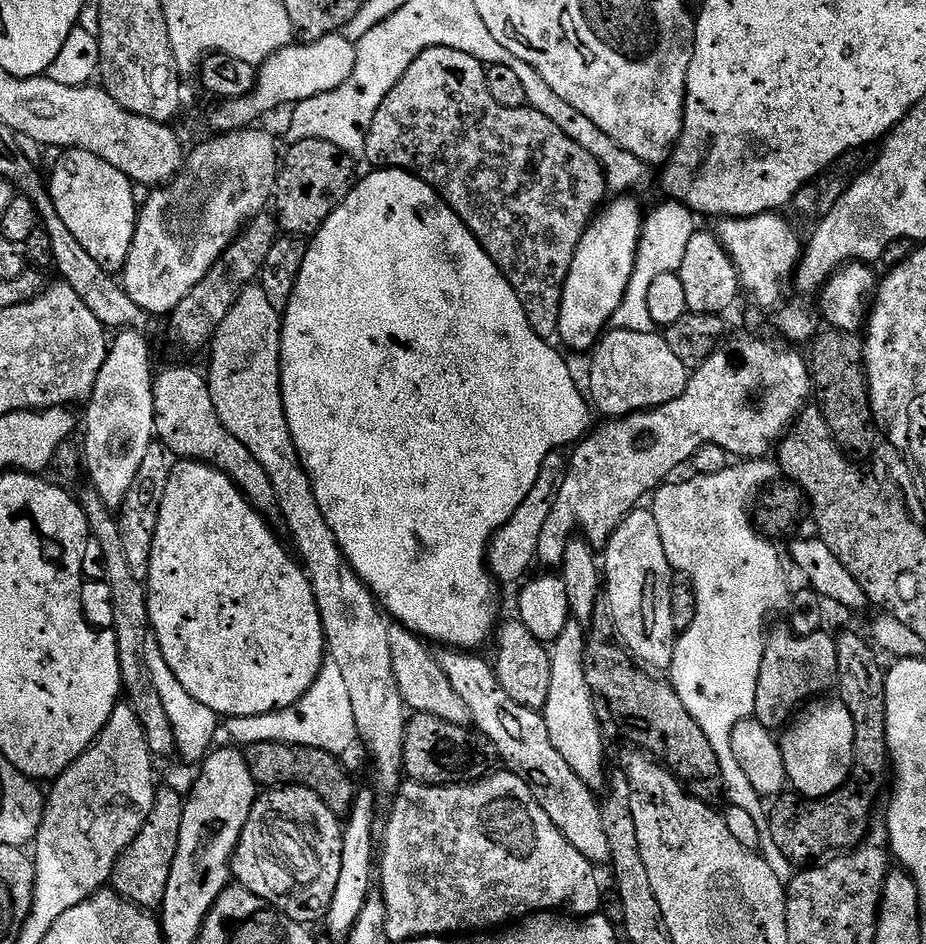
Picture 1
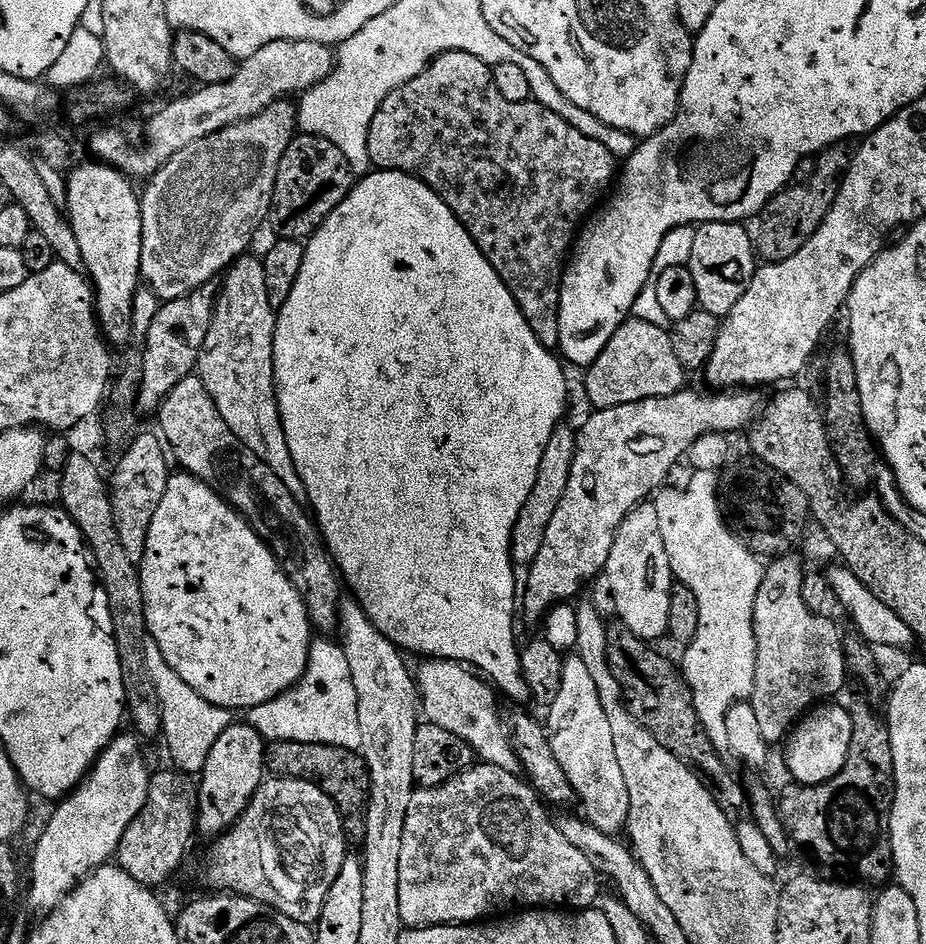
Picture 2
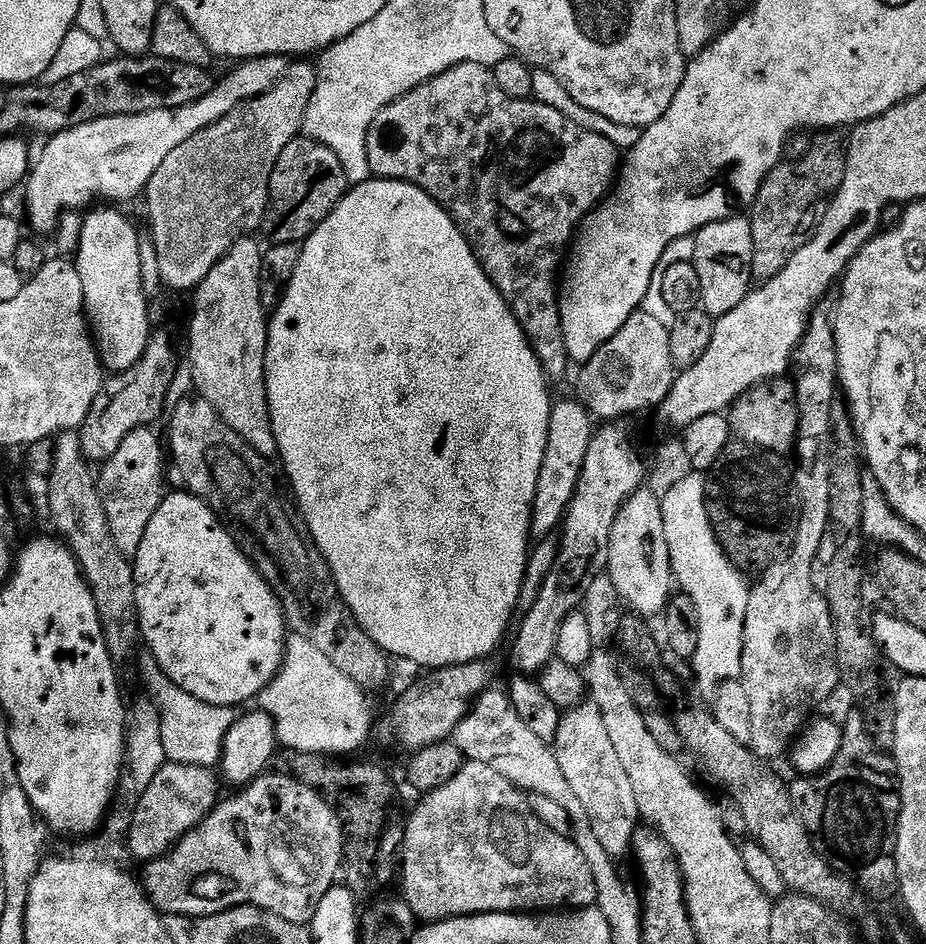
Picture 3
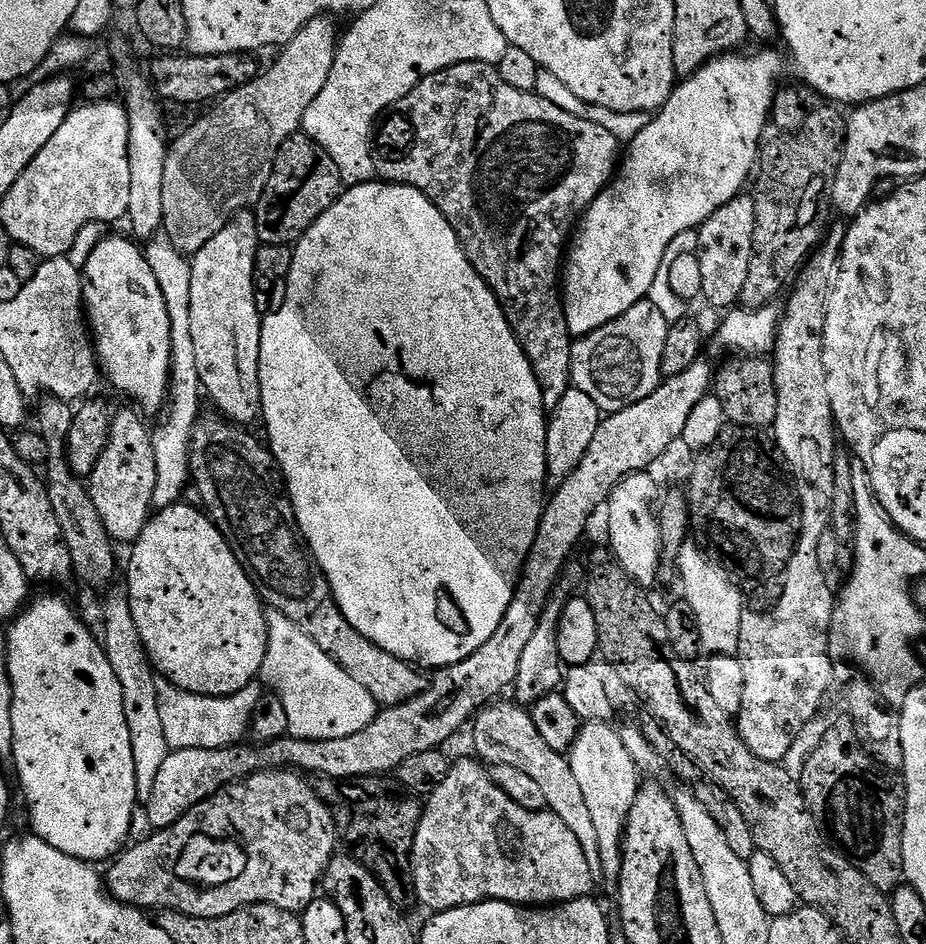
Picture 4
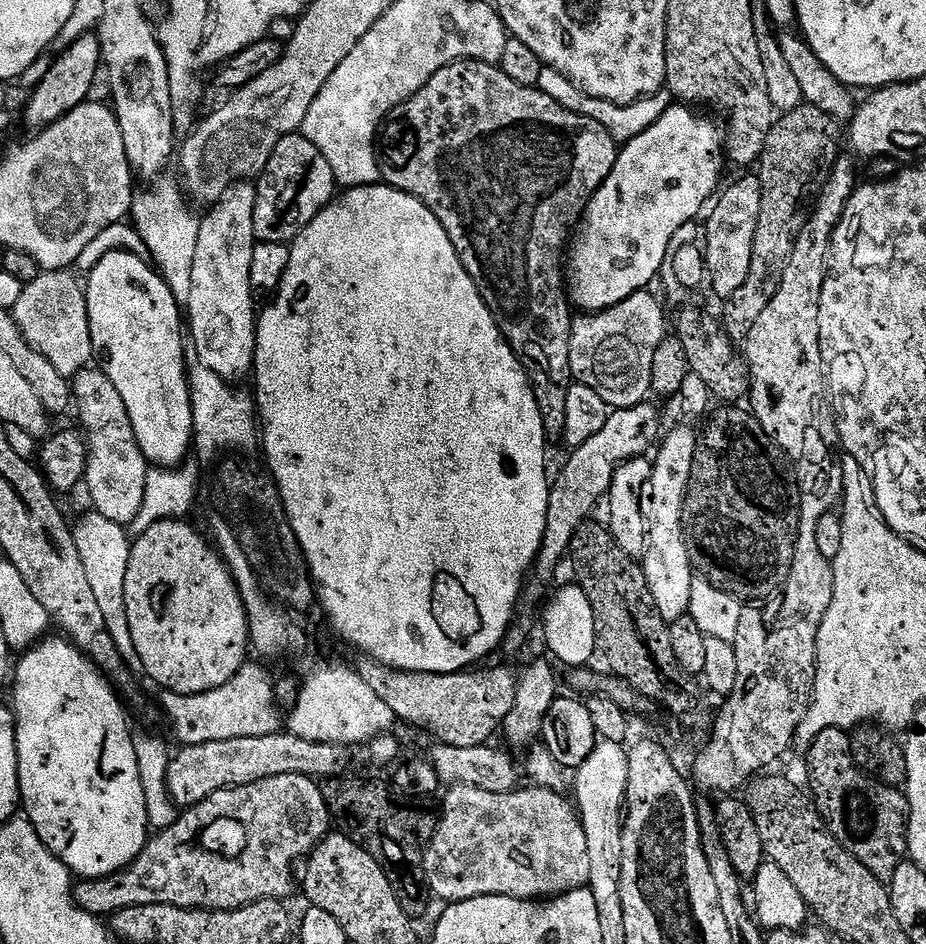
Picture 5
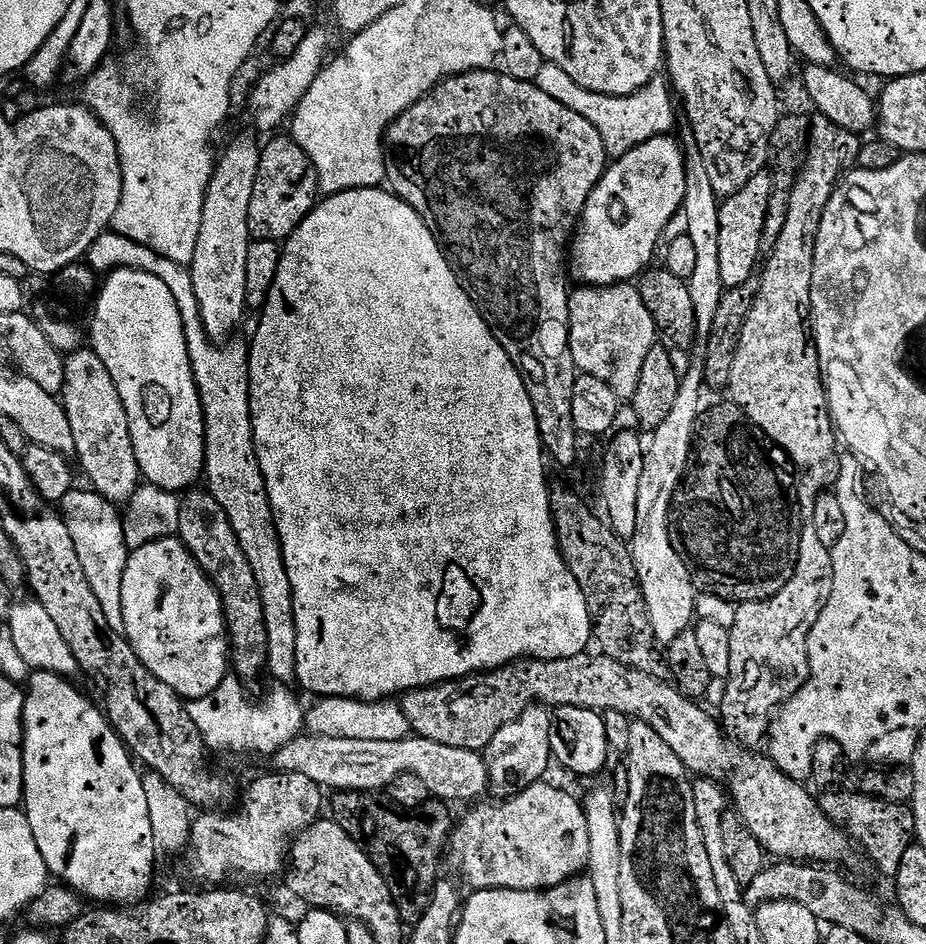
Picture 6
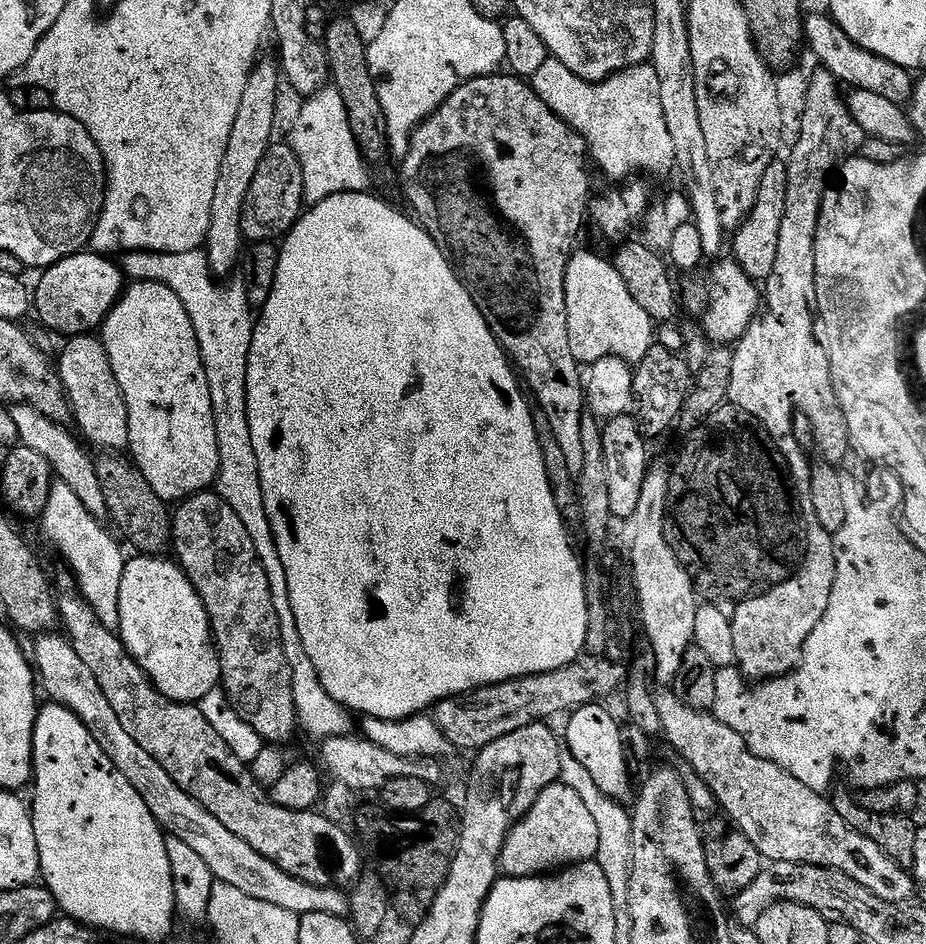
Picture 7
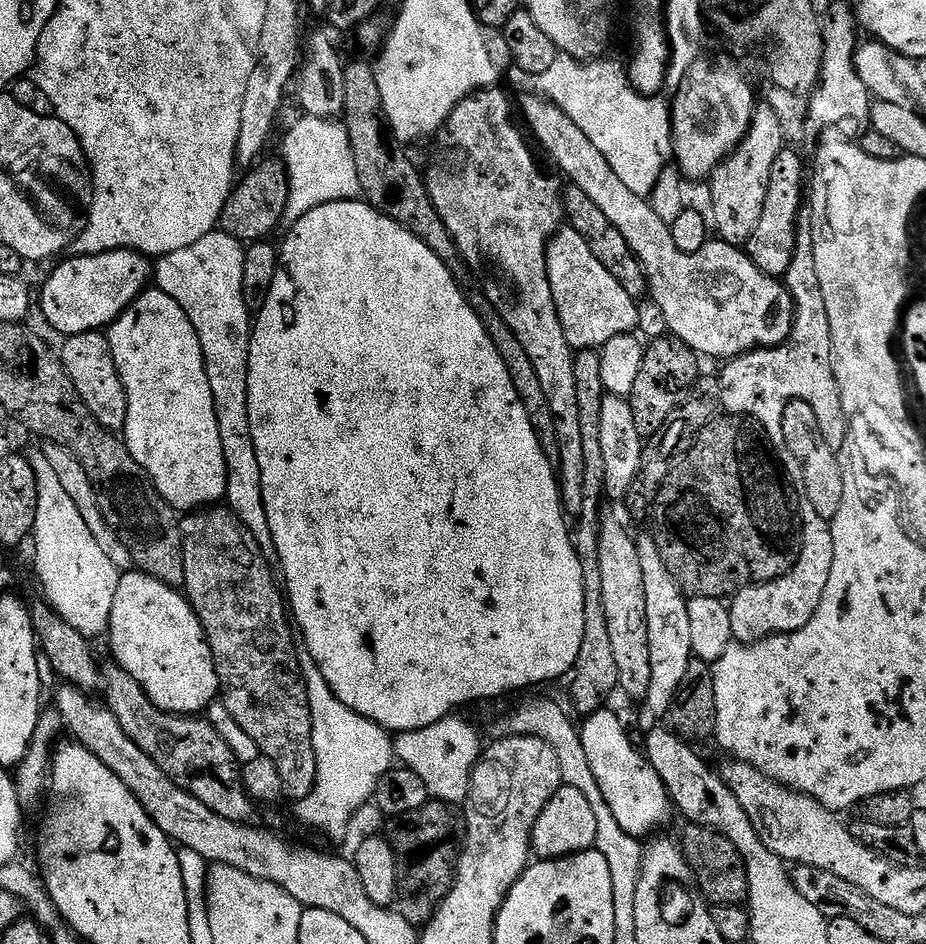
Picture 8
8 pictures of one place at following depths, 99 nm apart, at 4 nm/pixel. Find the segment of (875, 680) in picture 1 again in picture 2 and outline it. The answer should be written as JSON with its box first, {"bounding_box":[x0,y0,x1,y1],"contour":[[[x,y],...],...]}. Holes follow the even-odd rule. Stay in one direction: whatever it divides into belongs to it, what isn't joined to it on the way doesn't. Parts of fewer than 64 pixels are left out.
{"bounding_box":[778,704,894,886],"contour":[[[864,704],[852,712],[852,741],[850,754],[846,754],[846,766],[834,778],[824,784],[806,784],[791,786],[778,796],[780,821],[793,845],[801,844],[809,848],[828,868],[845,868],[853,872],[865,885],[884,886],[893,879],[892,835],[890,818],[892,817],[892,797],[894,781],[892,779],[892,743],[883,719],[876,720],[876,712],[870,705]]]}

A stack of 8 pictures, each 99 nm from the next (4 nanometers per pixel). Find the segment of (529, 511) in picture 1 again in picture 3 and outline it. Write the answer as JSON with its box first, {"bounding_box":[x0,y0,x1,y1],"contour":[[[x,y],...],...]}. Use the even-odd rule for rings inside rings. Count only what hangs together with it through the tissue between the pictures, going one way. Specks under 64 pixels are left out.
{"bounding_box":[530,399,594,541],"contour":[[[579,399],[564,400],[561,404],[560,401],[553,403],[546,454],[542,462],[542,470],[538,474],[538,490],[532,507],[530,536],[533,541],[549,539],[563,525],[564,514],[574,498],[578,478],[586,462],[586,450],[590,450],[593,431],[594,417]]]}

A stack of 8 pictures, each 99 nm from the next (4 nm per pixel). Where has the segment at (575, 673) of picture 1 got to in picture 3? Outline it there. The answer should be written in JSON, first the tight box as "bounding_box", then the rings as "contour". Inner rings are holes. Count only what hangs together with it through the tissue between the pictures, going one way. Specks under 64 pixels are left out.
{"bounding_box":[554,702,642,858],"contour":[[[585,702],[561,715],[554,751],[558,766],[562,766],[562,774],[566,774],[566,782],[570,782],[570,790],[574,790],[578,802],[582,802],[582,810],[586,810],[594,838],[602,842],[602,850],[613,858],[627,857],[632,847],[632,836],[642,817],[638,798],[634,798],[634,789],[630,786],[630,777],[614,751],[610,734],[606,734],[606,722],[602,722],[602,714],[596,704]]]}

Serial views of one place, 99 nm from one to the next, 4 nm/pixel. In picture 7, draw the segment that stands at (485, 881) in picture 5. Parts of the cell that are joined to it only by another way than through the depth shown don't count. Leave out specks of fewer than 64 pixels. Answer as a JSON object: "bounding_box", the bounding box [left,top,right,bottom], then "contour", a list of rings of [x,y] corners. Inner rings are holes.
{"bounding_box":[500,783,598,877],"contour":[[[562,783],[550,785],[542,794],[538,794],[538,802],[517,822],[508,833],[504,849],[500,855],[500,867],[505,877],[543,876],[563,870],[573,864],[584,864],[587,860],[596,859],[598,850],[598,822],[590,815],[590,809],[578,798],[575,790]]]}

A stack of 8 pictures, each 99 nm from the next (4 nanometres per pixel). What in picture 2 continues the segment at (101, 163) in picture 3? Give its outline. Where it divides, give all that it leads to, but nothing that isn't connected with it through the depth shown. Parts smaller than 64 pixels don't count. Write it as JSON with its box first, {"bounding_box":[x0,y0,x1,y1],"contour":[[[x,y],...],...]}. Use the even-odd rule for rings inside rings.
{"bounding_box":[92,40,334,178],"contour":[[[297,40],[270,42],[270,46],[262,46],[258,54],[239,61],[236,76],[230,78],[230,82],[197,87],[197,92],[166,105],[148,124],[148,145],[144,152],[131,148],[120,132],[98,133],[92,140],[92,152],[101,156],[99,159],[105,165],[119,170],[128,178],[151,178],[167,160],[178,154],[178,150],[186,150],[186,146],[198,142],[198,138],[210,138],[210,134],[218,134],[262,114],[262,110],[282,99],[307,92],[331,74],[333,63],[334,52],[327,44]]]}

